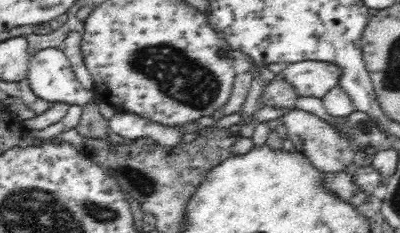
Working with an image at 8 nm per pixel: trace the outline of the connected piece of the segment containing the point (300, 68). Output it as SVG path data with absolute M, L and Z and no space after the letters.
M303 61L288 64L282 71L304 96L322 98L334 88L339 88L344 77L344 66L338 62Z

